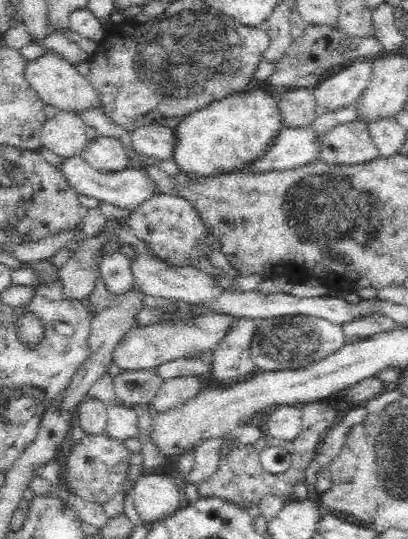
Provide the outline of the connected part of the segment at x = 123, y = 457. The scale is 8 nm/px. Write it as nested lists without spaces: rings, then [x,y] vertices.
[[[106,433],[86,434],[82,440],[74,443],[74,448],[66,460],[63,486],[74,497],[103,506],[122,490],[122,483],[126,480],[126,472],[128,472],[130,456],[130,452],[122,440],[112,439]]]

